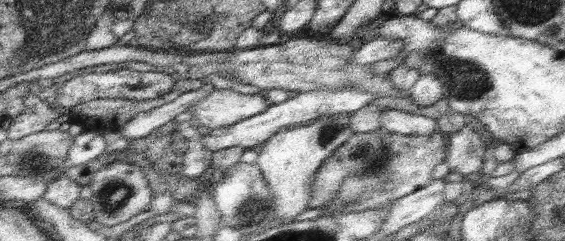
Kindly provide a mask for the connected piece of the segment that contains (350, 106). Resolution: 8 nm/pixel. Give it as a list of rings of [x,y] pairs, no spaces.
[[[341,88],[339,90],[321,90],[311,92],[299,92],[296,97],[289,98],[285,103],[270,105],[263,114],[255,115],[252,118],[244,119],[229,127],[211,129],[207,135],[203,135],[201,143],[212,153],[228,148],[239,147],[244,151],[264,146],[277,131],[284,127],[295,127],[296,125],[307,125],[315,119],[324,115],[337,115],[348,112],[356,112],[361,109],[368,109],[369,101],[374,100],[372,93],[361,92],[357,88]]]

